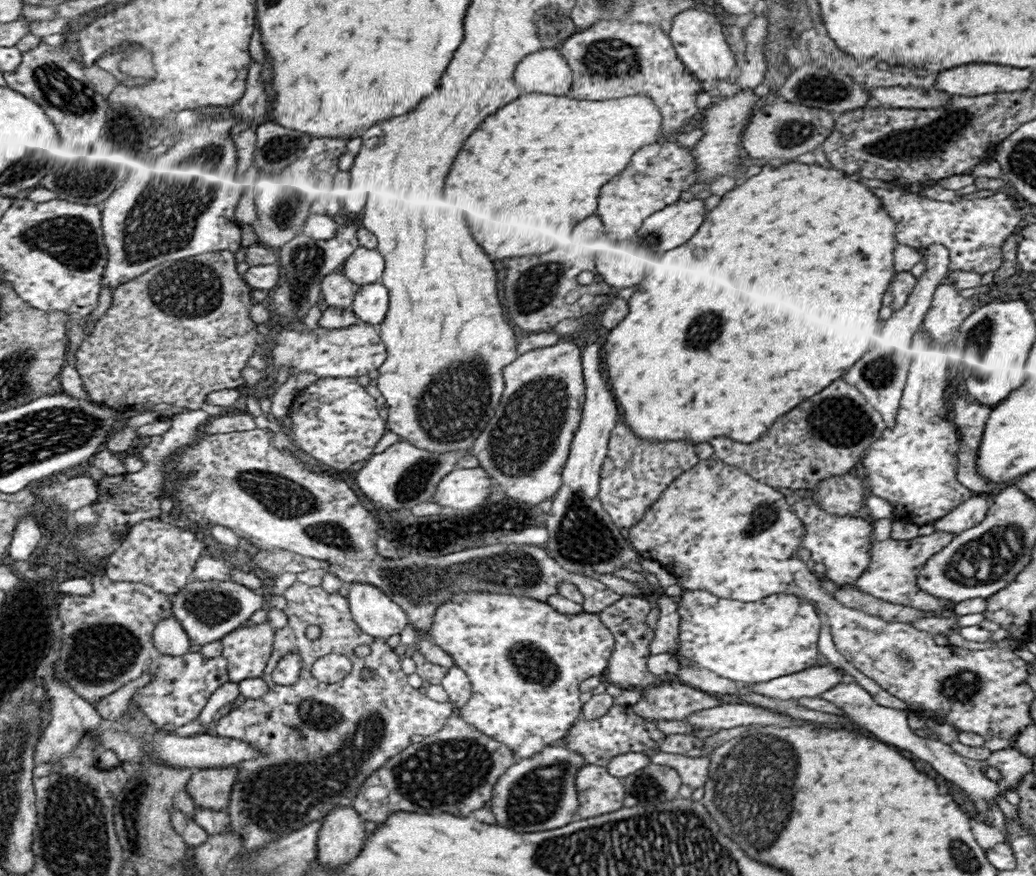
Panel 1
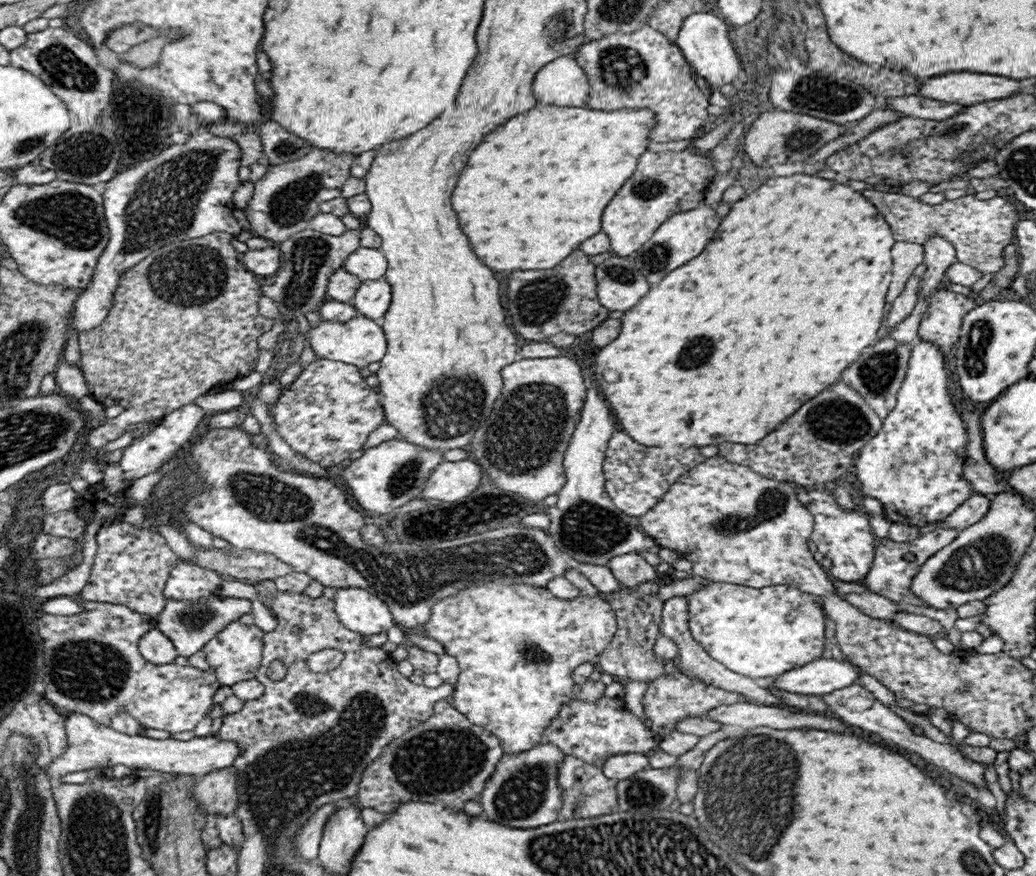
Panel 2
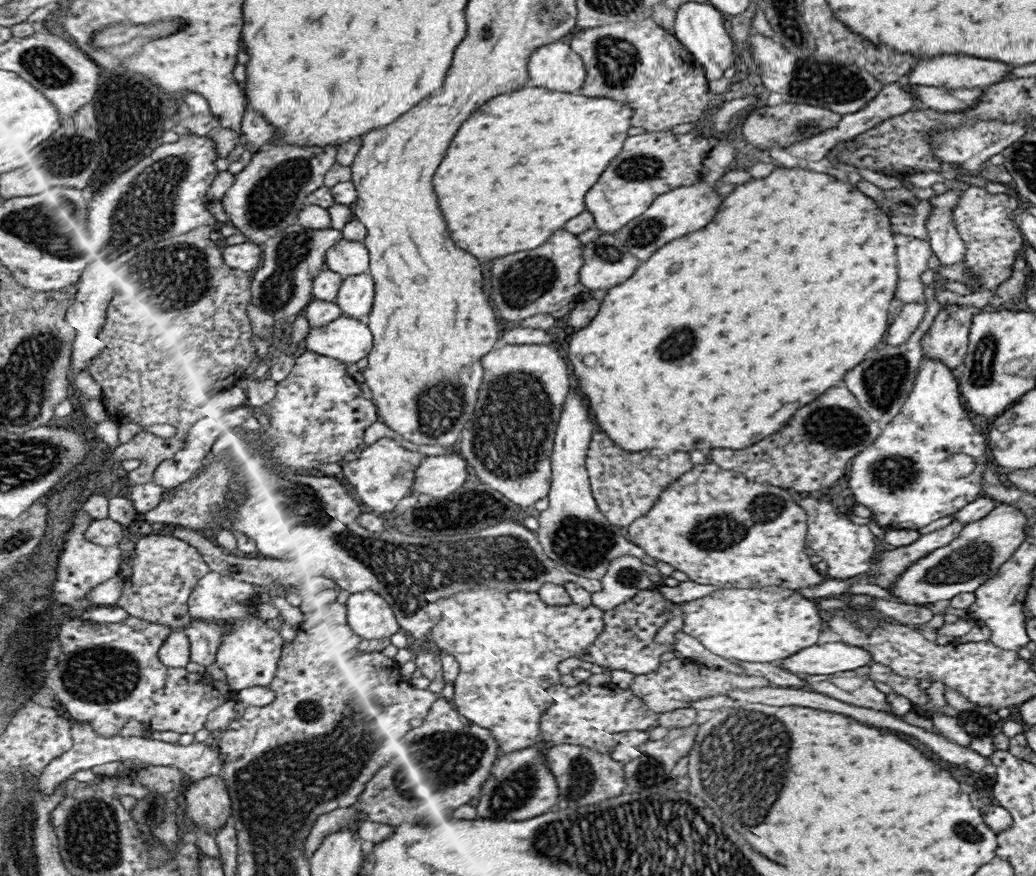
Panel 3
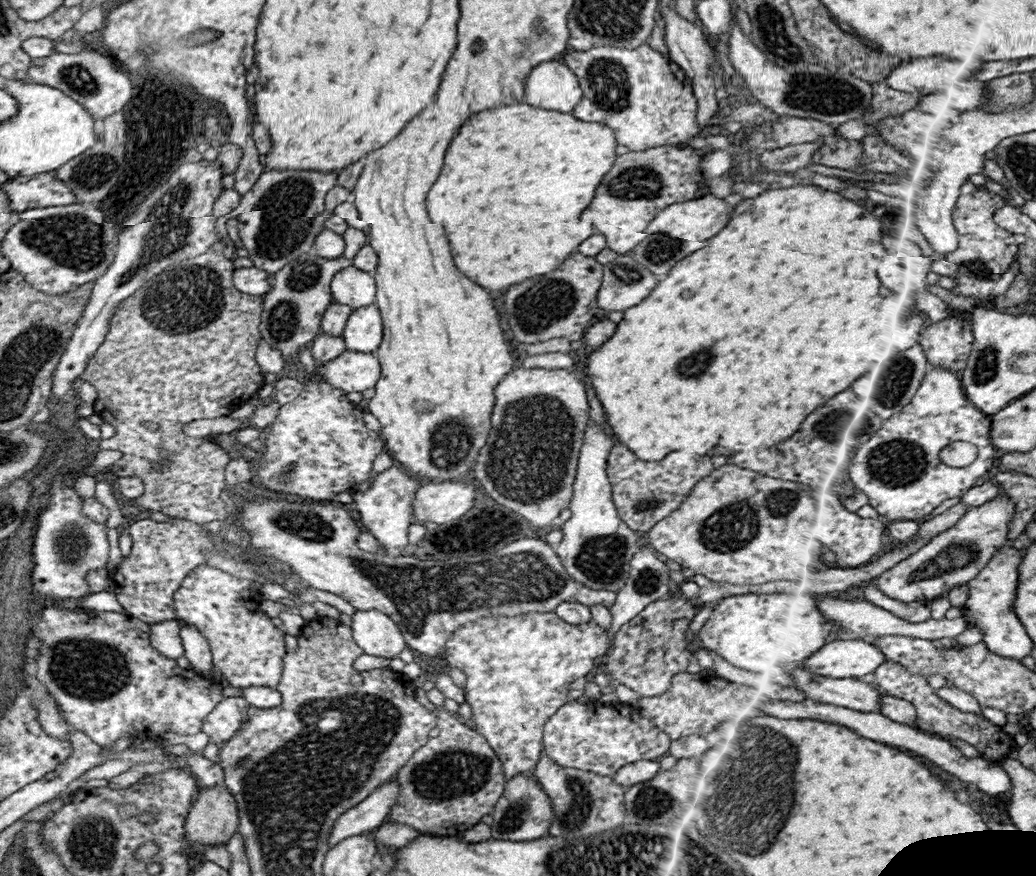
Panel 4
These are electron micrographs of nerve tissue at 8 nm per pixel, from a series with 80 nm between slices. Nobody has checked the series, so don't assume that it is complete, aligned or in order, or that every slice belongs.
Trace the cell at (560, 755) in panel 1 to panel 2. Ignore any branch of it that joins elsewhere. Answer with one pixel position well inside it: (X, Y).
(525, 790)

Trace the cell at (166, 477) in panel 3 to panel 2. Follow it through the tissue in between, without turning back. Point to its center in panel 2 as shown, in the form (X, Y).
(147, 454)

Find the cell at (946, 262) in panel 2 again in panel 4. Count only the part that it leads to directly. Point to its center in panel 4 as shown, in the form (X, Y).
(951, 142)

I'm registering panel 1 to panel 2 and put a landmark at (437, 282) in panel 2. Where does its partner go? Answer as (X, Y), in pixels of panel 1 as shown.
(436, 283)

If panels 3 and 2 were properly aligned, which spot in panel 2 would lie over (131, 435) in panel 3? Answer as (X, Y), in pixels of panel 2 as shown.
(111, 418)

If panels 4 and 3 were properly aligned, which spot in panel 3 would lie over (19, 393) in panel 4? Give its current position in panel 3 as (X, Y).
(31, 396)

